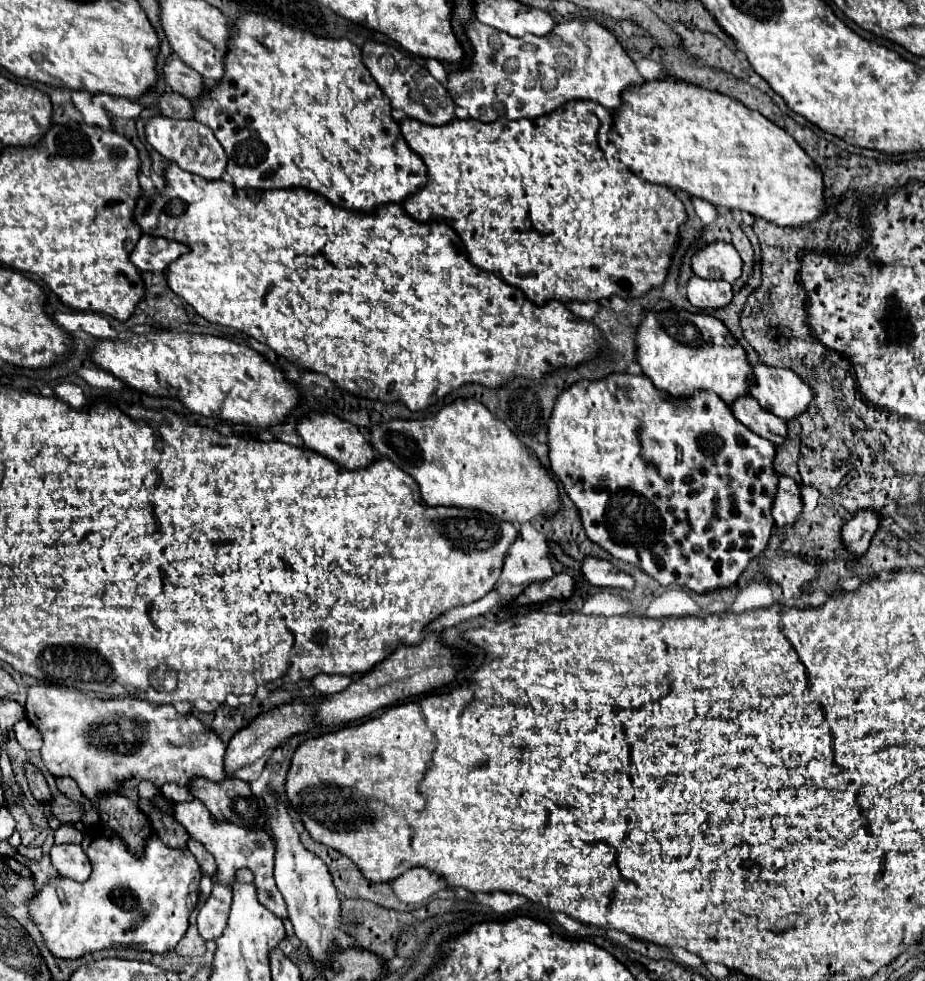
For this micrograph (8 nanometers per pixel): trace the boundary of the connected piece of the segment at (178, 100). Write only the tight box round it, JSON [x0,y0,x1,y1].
[159,93,193,119]

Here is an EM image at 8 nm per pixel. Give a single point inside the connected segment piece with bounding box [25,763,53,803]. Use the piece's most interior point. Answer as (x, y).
(37, 784)

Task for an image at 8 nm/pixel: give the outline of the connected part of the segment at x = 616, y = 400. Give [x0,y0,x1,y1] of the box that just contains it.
[549,373,779,593]

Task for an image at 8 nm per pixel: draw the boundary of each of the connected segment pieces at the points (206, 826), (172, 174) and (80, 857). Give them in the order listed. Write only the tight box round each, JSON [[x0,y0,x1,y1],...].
[[173,799,289,921],[135,163,603,411],[51,845,91,881]]

